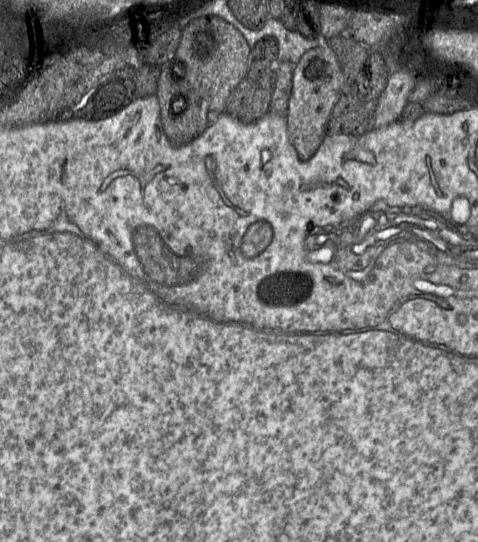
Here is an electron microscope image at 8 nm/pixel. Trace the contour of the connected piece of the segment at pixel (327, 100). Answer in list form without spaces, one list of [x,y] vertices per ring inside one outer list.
[[[322,43],[306,51],[295,65],[286,120],[288,138],[301,161],[309,160],[323,142],[331,111],[340,97],[342,86],[342,69],[327,44]]]

